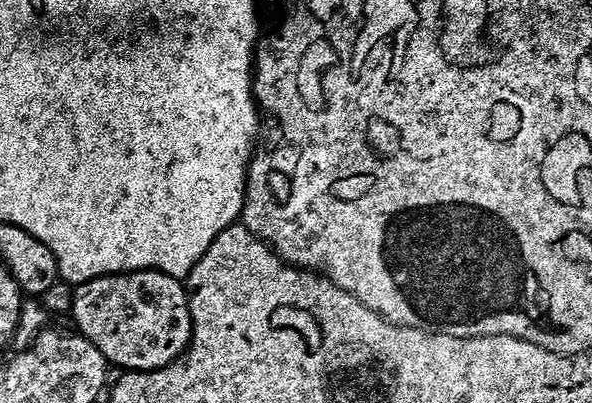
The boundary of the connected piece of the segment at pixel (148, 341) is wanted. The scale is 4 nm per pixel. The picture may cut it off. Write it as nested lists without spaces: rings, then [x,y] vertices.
[[[127,271],[124,275],[105,275],[99,279],[93,279],[87,283],[80,283],[74,287],[74,306],[72,308],[72,316],[74,315],[74,323],[77,334],[82,335],[88,341],[92,341],[92,345],[96,345],[96,349],[100,349],[100,353],[105,357],[107,364],[122,367],[123,372],[128,371],[159,371],[168,365],[175,363],[178,358],[190,347],[190,338],[194,336],[194,326],[192,325],[192,313],[190,312],[190,297],[187,288],[183,286],[179,280],[168,277],[159,271]]]

